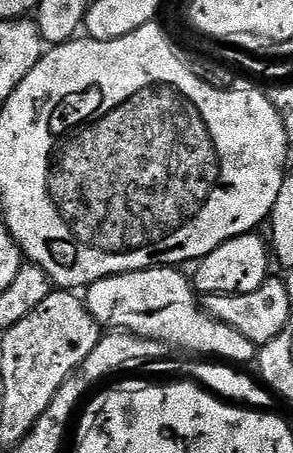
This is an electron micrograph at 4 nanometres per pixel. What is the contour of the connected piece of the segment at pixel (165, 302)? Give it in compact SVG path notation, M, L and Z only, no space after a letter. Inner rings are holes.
M174 266L149 268L139 272L125 272L123 276L109 276L85 289L87 310L106 330L125 330L152 340L159 345L171 344L186 352L199 352L202 358L217 358L234 366L246 366L255 359L256 345L244 334L232 330L224 322L215 320L200 303L187 273Z

